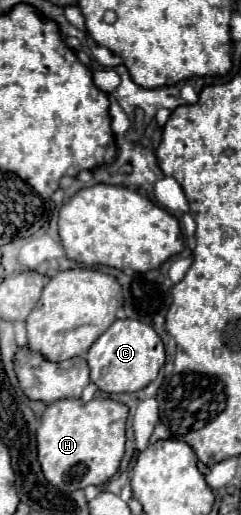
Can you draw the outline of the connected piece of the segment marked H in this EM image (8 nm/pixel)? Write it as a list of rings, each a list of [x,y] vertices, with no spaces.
[[[95,398],[91,402],[81,400],[57,400],[47,406],[41,416],[41,426],[37,430],[37,460],[41,464],[47,482],[61,492],[75,492],[85,486],[105,484],[117,470],[125,452],[125,422],[127,406],[109,398]]]

